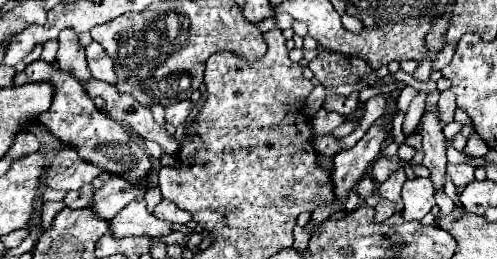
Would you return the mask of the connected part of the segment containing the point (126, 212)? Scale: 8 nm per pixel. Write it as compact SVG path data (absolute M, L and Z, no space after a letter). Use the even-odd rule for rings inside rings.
M133 200L131 204L127 204L121 212L115 214L115 218L109 220L109 228L115 238L123 238L123 236L155 238L171 232L171 224L147 212L145 200Z

